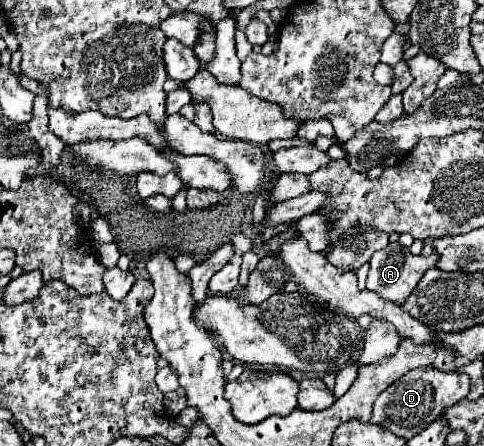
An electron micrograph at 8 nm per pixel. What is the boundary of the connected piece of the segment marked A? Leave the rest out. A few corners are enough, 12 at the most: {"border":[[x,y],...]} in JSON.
{"border":[[392,241],[370,259],[366,289],[402,305],[438,255]]}

